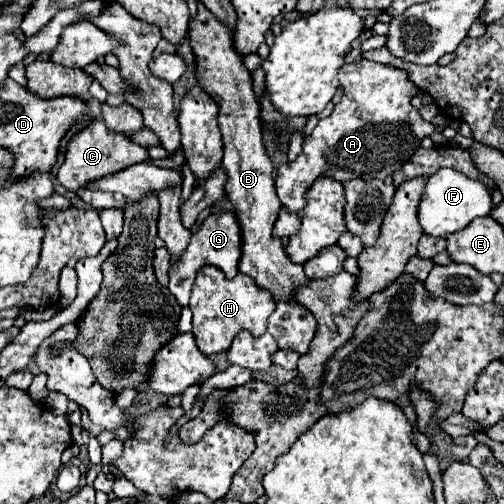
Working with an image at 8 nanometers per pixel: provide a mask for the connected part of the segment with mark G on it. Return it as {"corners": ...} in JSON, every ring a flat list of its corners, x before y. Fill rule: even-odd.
{"corners":[[218,210,212,212,198,228,196,234,192,234,192,240,188,244,188,248,184,250,184,256,180,258,180,264,170,266,170,284,168,290,176,296,176,300,180,302,180,306,186,306,190,300,190,290,192,284,196,280,196,272,206,266,212,264,216,268,220,268,228,278,234,278,238,274,238,260,242,256,242,228,238,224,236,212,234,210]]}

